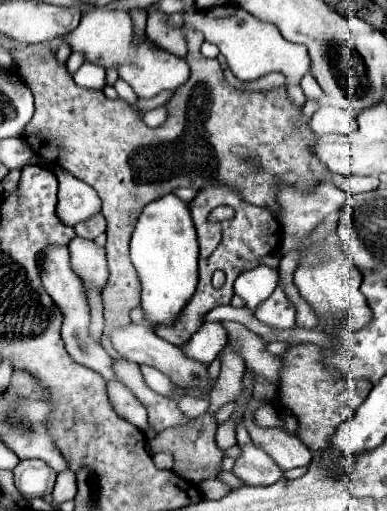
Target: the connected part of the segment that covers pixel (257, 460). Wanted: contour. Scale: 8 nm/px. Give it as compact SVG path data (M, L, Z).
M253 442L245 444L241 458L235 462L233 474L247 486L269 486L283 478L281 468Z

